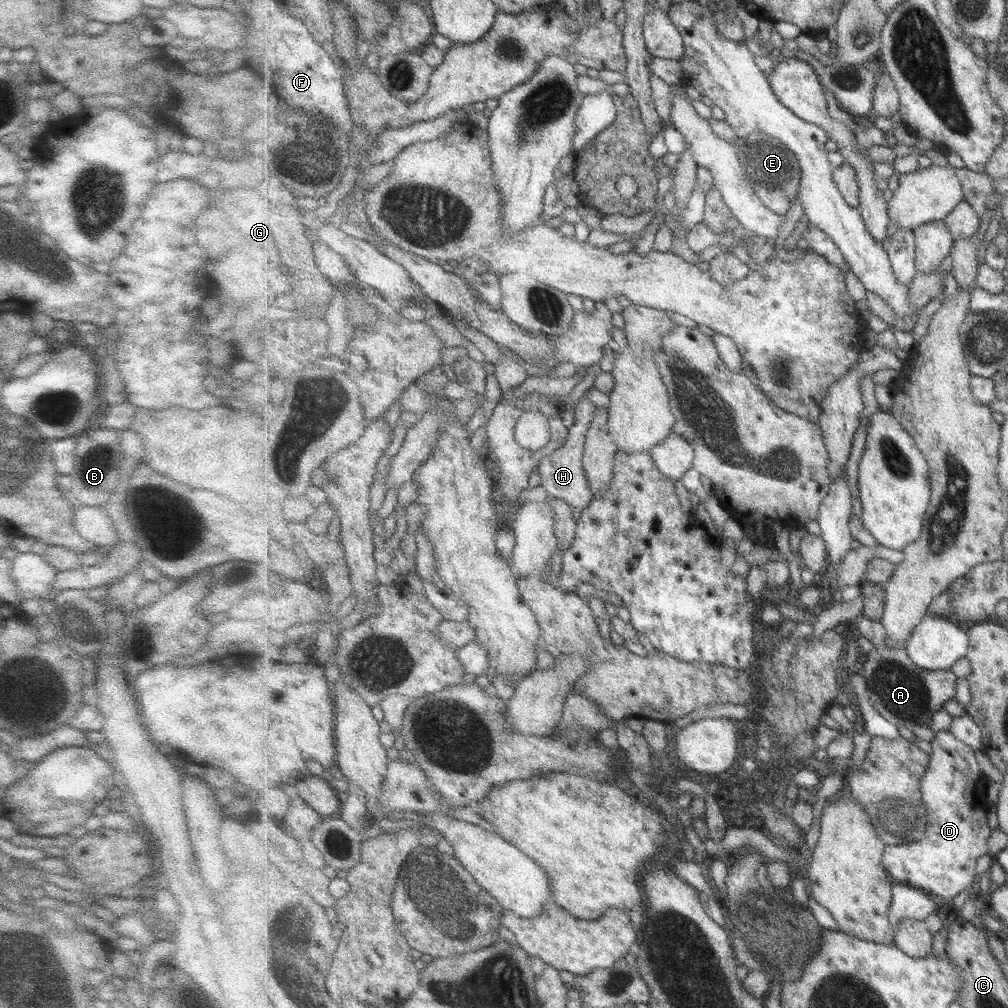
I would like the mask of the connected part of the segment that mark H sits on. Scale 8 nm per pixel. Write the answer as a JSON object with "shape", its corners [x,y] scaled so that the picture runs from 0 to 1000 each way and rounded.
{"shape":[[[578,391],[571,399],[570,418],[563,425],[564,431],[562,439],[553,445],[550,449],[542,452],[534,462],[535,470],[537,470],[537,485],[540,486],[543,493],[554,494],[565,500],[570,506],[580,506],[588,496],[587,488],[584,485],[584,477],[578,462],[579,444],[581,433],[593,403],[588,401],[580,391]]]}

